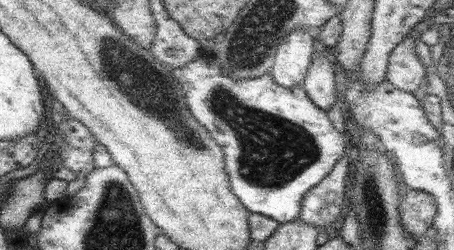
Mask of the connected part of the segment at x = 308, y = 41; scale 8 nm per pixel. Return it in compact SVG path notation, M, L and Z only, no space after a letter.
M297 28L281 42L270 75L276 86L289 89L304 82L312 64L313 41L308 30Z

